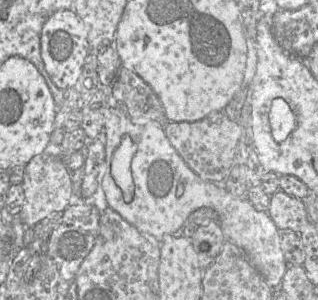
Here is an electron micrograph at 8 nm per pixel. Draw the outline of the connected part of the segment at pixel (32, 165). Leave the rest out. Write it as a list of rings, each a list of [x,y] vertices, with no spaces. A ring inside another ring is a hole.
[[[45,152],[33,157],[26,164],[22,186],[24,204],[18,216],[26,228],[35,226],[54,212],[63,212],[74,200],[70,172],[64,160]]]

